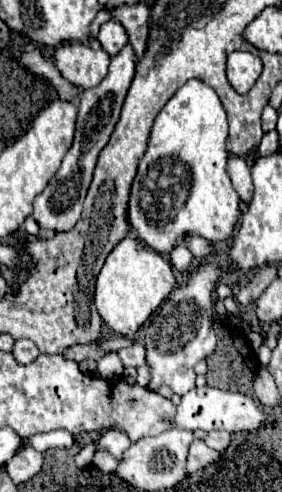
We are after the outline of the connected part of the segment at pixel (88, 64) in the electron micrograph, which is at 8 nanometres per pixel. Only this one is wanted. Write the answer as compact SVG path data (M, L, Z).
M67 42L55 48L53 60L63 78L81 90L97 86L107 72L109 54L105 50L91 50L83 42Z

